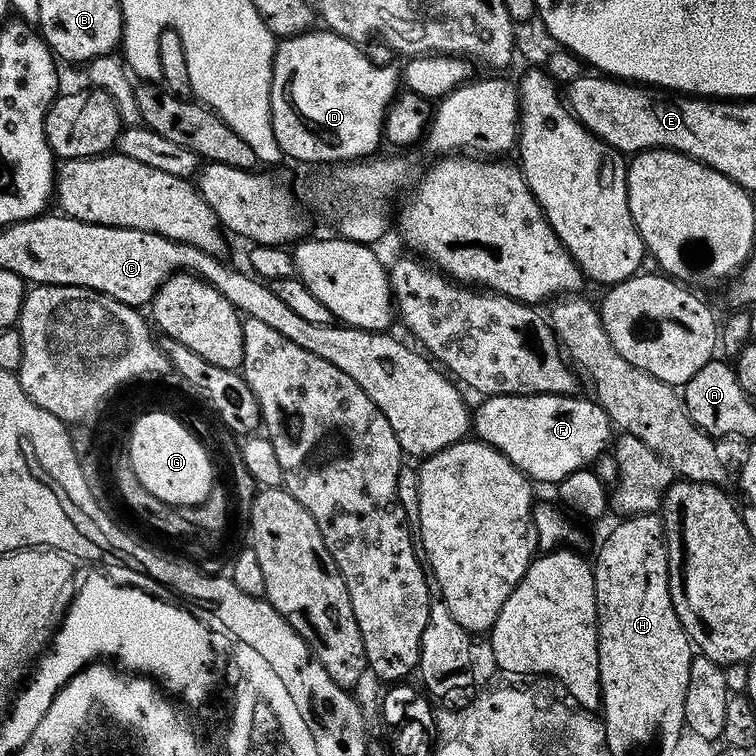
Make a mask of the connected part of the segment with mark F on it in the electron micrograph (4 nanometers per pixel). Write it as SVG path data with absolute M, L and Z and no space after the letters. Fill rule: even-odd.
M580 394L570 396L490 396L474 412L474 436L492 444L528 475L533 482L555 486L579 468L587 468L609 447L614 436L614 425L595 399L583 400Z

